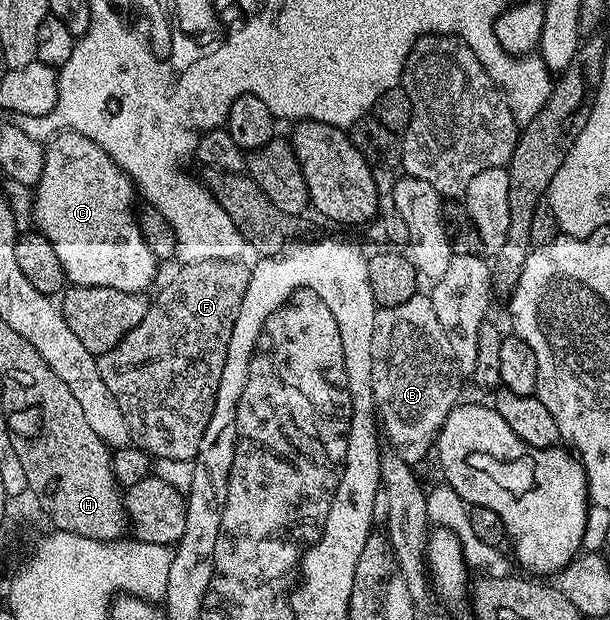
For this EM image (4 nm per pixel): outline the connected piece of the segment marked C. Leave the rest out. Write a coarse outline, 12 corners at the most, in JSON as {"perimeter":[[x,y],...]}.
{"perimeter":[[94,140],[44,146],[35,229],[73,286],[145,293],[132,179]]}

